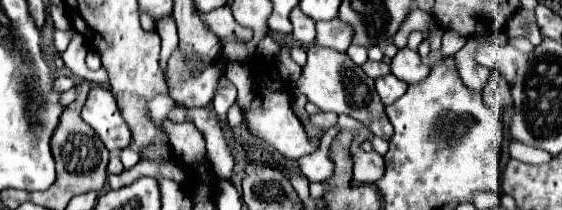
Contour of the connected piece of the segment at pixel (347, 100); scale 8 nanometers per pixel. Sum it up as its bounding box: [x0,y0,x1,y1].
[295,43,393,139]

